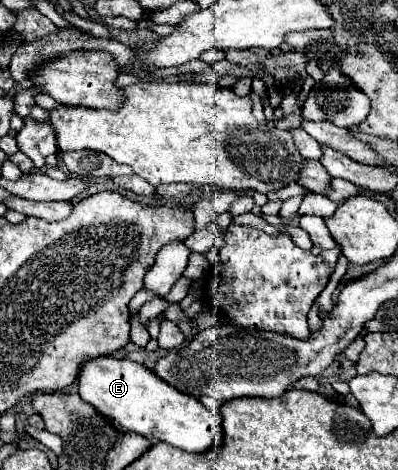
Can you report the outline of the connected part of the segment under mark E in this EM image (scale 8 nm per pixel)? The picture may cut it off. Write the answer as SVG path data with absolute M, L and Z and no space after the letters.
M86 359L78 373L78 393L86 403L94 405L122 429L164 441L190 453L202 453L216 447L222 435L220 413L208 411L198 399L180 393L154 375L154 371L130 359Z

